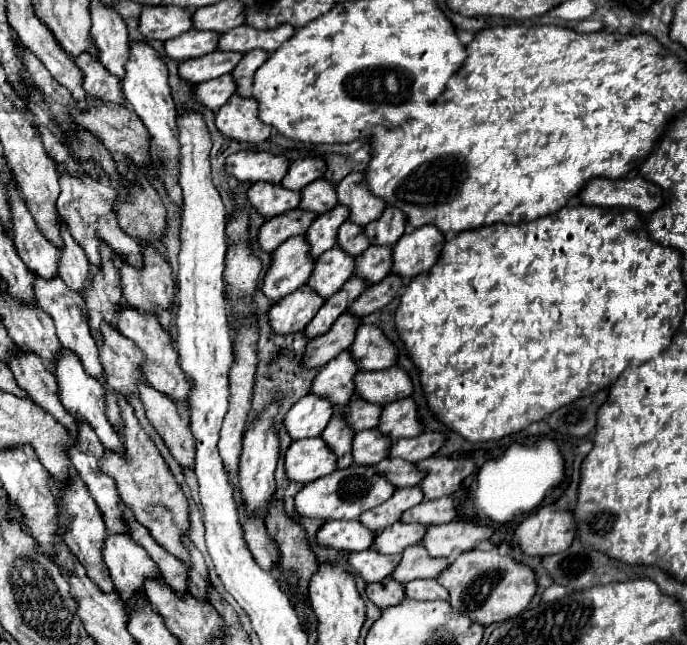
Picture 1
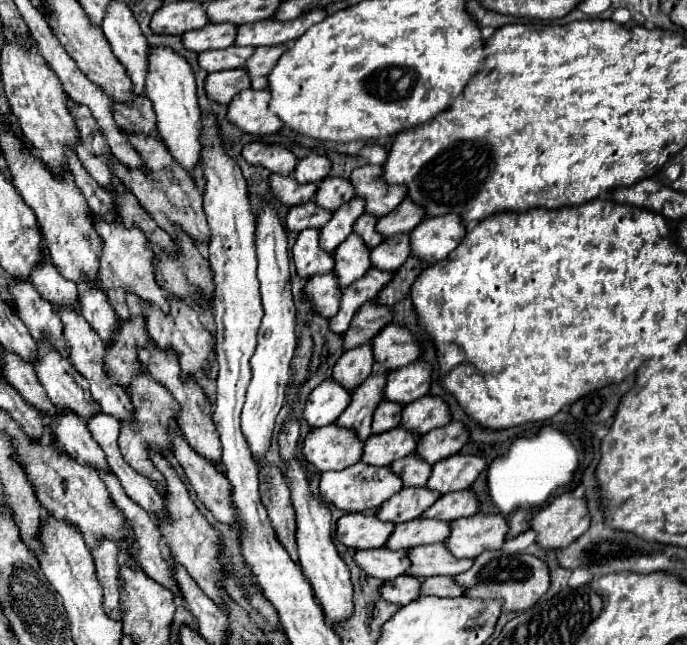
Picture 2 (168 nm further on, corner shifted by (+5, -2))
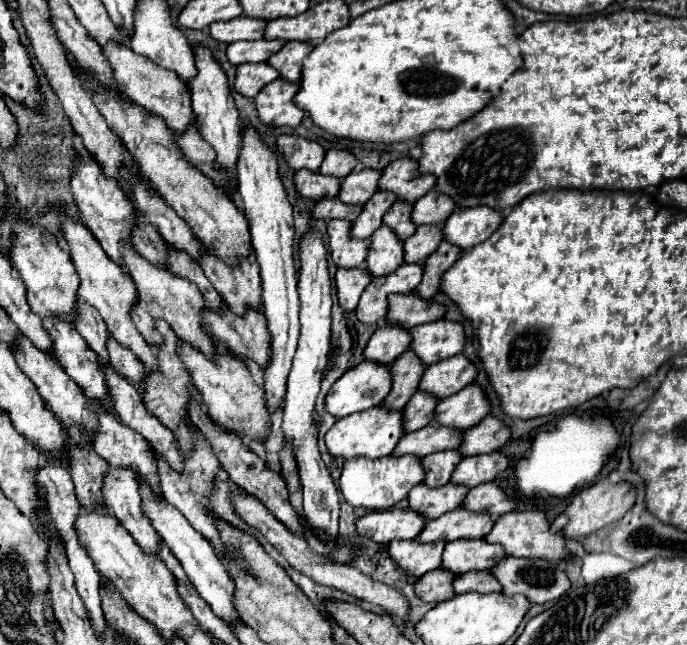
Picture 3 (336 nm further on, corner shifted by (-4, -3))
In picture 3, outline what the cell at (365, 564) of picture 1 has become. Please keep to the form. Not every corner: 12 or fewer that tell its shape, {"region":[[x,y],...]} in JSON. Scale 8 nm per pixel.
{"region":[[393,540],[389,556],[415,576],[441,566],[445,542]]}

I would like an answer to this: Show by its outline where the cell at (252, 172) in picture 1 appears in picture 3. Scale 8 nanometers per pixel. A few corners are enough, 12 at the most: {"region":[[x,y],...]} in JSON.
{"region":[[279,136],[293,170],[319,170],[325,148],[303,136]]}

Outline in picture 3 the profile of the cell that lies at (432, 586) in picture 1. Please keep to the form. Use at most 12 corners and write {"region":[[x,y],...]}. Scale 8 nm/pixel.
{"region":[[475,570],[455,578],[457,594],[501,592],[489,570]]}

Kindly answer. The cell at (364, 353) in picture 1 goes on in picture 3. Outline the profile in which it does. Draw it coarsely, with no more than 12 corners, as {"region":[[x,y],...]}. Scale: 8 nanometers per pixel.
{"region":[[459,322],[411,328],[411,350],[429,366],[463,352]]}

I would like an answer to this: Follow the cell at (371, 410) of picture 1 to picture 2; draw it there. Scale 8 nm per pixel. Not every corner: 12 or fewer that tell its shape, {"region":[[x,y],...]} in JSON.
{"region":[[382,401],[374,411],[372,433],[394,429],[400,403]]}

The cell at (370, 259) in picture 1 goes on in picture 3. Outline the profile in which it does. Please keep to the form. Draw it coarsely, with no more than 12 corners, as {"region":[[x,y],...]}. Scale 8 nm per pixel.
{"region":[[443,224],[405,240],[405,262],[423,262],[443,242]]}

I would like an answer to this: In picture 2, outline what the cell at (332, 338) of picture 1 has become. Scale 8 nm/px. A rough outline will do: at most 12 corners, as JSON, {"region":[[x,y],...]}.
{"region":[[364,303],[350,329],[344,349],[364,345],[392,319],[386,307]]}

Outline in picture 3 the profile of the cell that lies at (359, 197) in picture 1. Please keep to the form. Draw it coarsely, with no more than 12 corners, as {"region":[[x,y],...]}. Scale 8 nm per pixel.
{"region":[[411,158],[391,162],[379,190],[417,202],[435,186]]}

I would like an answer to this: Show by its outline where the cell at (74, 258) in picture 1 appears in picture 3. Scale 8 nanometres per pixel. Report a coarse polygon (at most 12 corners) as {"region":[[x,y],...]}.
{"region":[[115,338],[109,340],[113,370],[143,392],[145,366]]}

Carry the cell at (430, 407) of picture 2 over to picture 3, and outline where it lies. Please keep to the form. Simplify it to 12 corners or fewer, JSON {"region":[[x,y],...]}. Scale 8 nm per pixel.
{"region":[[469,384],[439,400],[435,422],[467,430],[491,412],[485,390]]}

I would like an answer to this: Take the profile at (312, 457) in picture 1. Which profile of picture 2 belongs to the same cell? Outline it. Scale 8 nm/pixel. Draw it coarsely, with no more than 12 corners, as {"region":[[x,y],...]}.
{"region":[[336,423],[312,429],[302,457],[320,473],[360,461],[362,441]]}

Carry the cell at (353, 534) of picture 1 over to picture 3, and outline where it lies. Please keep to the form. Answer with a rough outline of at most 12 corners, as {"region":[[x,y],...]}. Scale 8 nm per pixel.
{"region":[[413,510],[367,512],[357,534],[379,544],[415,540],[425,518]]}

